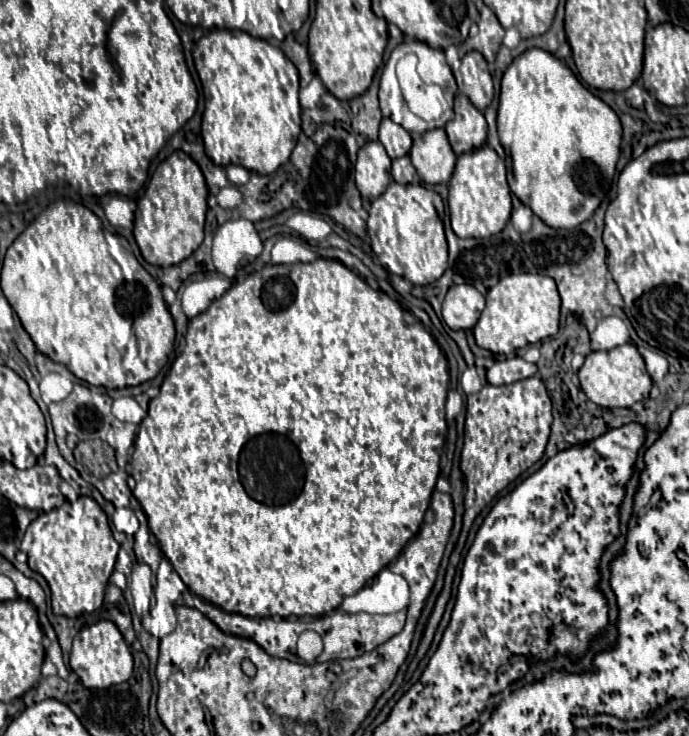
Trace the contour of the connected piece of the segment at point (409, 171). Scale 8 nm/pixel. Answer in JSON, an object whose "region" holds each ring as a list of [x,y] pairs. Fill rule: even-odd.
{"region":[[[408,155],[405,157],[392,160],[391,176],[394,181],[405,185],[405,183],[413,183],[417,179],[415,175],[415,167],[411,163],[411,159]]]}

